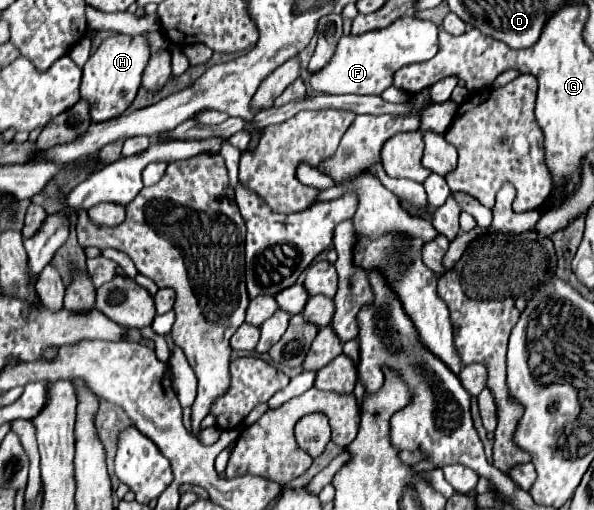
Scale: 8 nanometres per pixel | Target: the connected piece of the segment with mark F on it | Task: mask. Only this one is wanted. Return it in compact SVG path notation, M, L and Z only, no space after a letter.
M403 16L391 26L367 32L363 36L343 36L335 50L333 60L309 76L315 92L321 94L359 94L379 96L383 90L393 86L393 74L409 64L431 60L437 54L439 26L431 20L419 20L417 16Z

